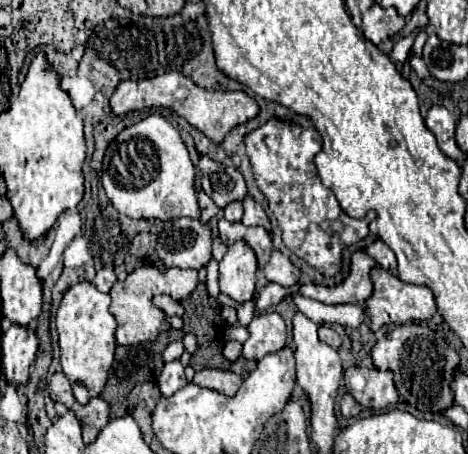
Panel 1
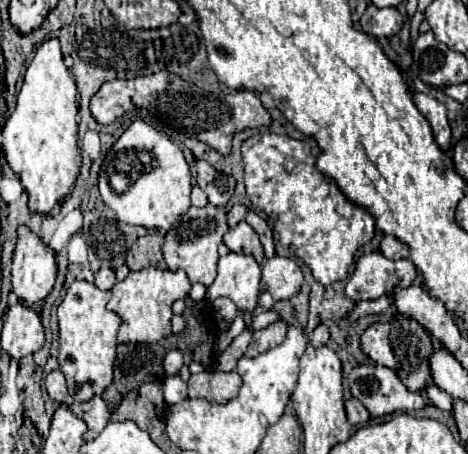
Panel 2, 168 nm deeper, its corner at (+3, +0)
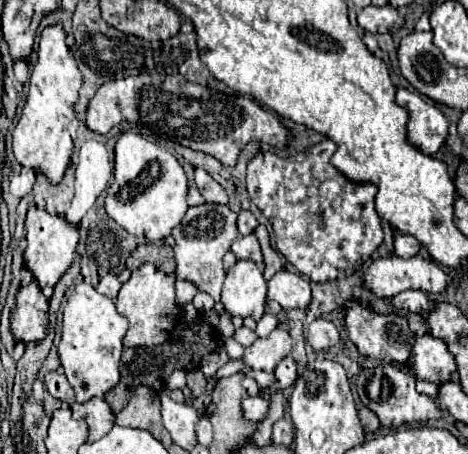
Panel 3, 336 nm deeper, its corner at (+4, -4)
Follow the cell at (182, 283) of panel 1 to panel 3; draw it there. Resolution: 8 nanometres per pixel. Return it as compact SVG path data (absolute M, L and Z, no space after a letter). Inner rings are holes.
M144 264L136 270L132 270L132 276L126 284L122 284L120 294L116 298L116 308L122 316L128 318L130 328L124 338L126 348L138 348L138 346L156 346L166 340L170 340L172 330L178 324L178 318L182 314L182 308L176 306L176 294L174 294L174 274L166 274L158 270L154 264Z

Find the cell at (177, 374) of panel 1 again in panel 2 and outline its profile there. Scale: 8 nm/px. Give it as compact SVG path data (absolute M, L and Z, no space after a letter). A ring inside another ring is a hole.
M179 374L173 376L165 376L163 380L163 396L167 404L175 404L187 398L187 382L181 380Z

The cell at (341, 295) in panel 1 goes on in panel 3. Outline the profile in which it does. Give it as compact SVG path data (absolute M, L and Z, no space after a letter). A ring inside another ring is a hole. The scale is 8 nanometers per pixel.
M388 256L374 260L366 274L364 274L364 286L368 286L374 294L392 298L404 290L426 290L426 292L444 292L452 282L452 276L434 260L426 260L422 256L412 256L412 258L400 258L400 256Z

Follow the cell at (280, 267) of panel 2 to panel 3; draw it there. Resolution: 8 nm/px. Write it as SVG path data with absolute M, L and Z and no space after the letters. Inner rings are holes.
M288 270L276 272L268 282L268 298L280 302L282 308L306 308L310 304L310 282Z

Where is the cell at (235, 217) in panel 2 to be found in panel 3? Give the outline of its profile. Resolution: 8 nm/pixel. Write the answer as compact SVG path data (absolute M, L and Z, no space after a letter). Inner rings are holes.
M240 210L240 214L238 214L238 230L240 230L240 234L242 236L252 234L256 230L256 226L258 226L256 216L250 210Z

